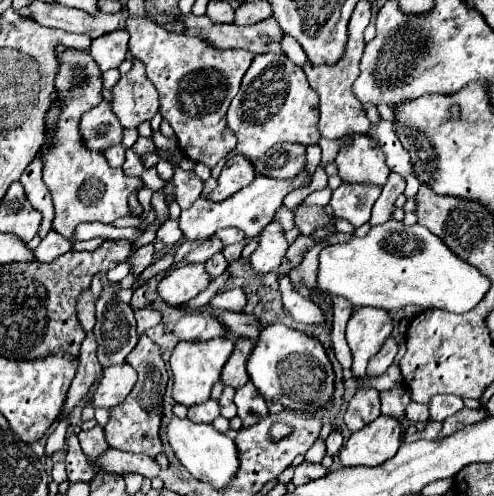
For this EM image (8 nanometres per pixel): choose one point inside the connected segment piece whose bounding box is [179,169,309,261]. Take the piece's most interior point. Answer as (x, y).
(250, 209)

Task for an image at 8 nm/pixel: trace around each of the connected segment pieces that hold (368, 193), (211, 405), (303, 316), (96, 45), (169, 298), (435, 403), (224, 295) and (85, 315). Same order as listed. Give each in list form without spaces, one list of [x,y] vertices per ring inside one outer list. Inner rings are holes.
[[[343,183],[337,191],[333,191],[329,207],[337,219],[347,219],[355,227],[361,227],[371,217],[371,207],[379,197],[381,187],[367,185],[351,185]]]
[[[215,399],[189,407],[189,419],[197,423],[213,423],[219,415],[221,415],[221,405]]]
[[[298,292],[295,293],[295,298],[282,294],[283,306],[290,312],[292,318],[305,325],[321,323],[323,321],[323,311],[311,299],[305,299],[305,297],[298,295]],[[288,305],[292,305],[294,308],[290,310]]]
[[[111,31],[91,41],[89,53],[99,65],[99,69],[107,71],[123,63],[125,53],[127,53],[127,41],[129,41],[127,31]]]
[[[203,263],[179,265],[159,281],[159,297],[167,305],[183,305],[205,291],[211,283]]]
[[[433,395],[429,401],[429,419],[445,421],[449,415],[455,415],[463,409],[463,399],[455,395]]]
[[[227,289],[227,291],[217,293],[211,299],[211,305],[217,309],[227,309],[227,311],[243,311],[245,301],[247,301],[247,297],[241,289]]]
[[[89,291],[81,295],[81,299],[77,303],[77,315],[79,315],[79,321],[85,329],[85,333],[91,333],[95,327],[95,299]]]

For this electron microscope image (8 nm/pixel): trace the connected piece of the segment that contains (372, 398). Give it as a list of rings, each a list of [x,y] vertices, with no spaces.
[[[361,387],[349,401],[345,411],[345,425],[351,431],[363,429],[367,423],[377,419],[379,413],[379,391],[373,387]]]

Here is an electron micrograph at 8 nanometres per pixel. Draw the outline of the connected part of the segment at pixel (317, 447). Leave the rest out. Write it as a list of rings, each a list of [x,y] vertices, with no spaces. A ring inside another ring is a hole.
[[[315,441],[313,447],[305,453],[305,461],[309,461],[309,463],[321,463],[323,457],[325,457],[325,443],[323,441]]]

